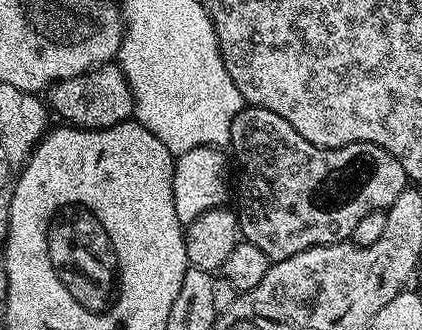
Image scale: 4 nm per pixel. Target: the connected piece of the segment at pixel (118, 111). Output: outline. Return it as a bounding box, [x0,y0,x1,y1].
[45,62,135,131]

